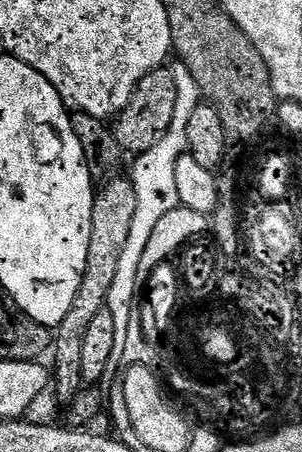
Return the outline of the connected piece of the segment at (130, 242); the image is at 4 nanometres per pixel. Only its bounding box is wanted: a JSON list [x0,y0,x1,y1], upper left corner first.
[107,63,203,359]

